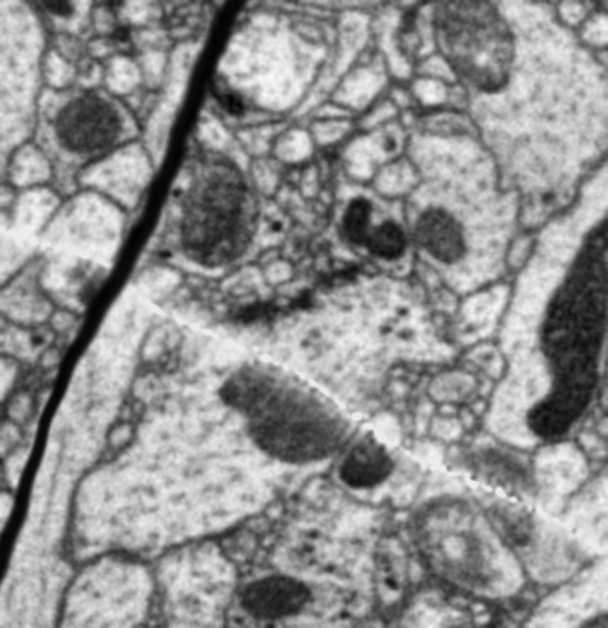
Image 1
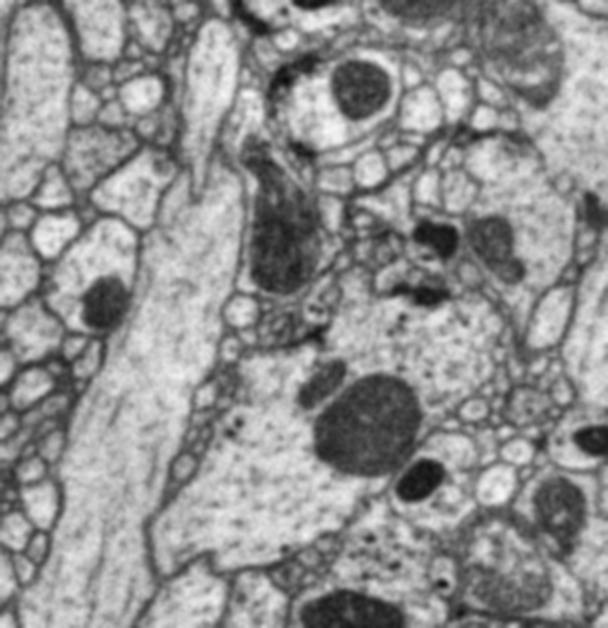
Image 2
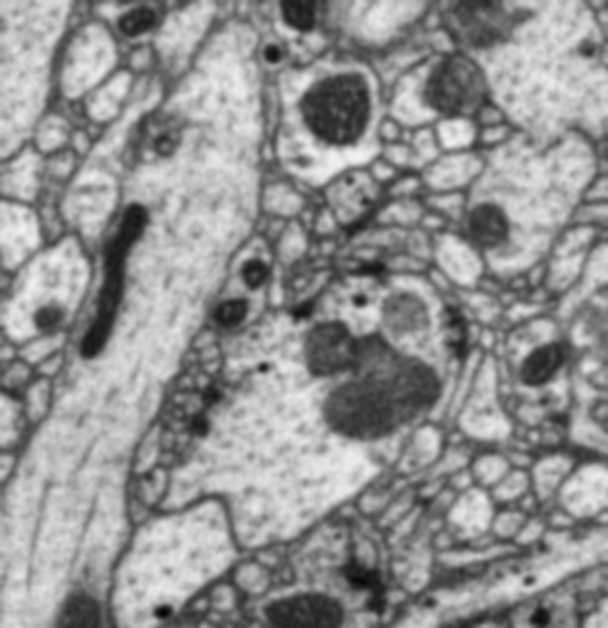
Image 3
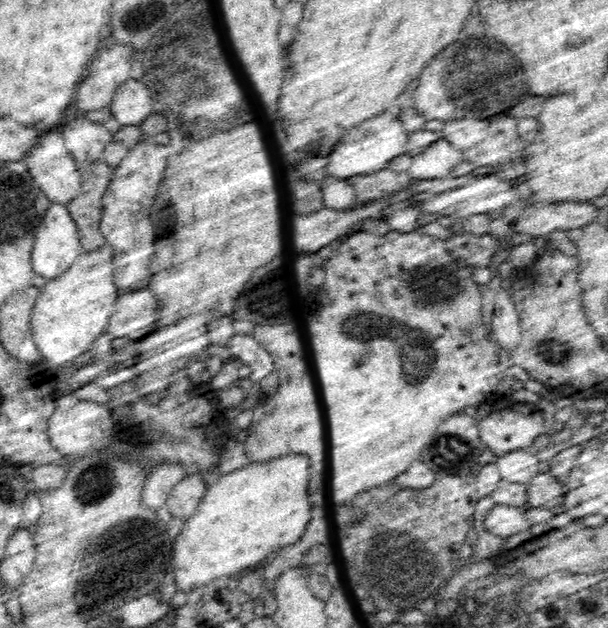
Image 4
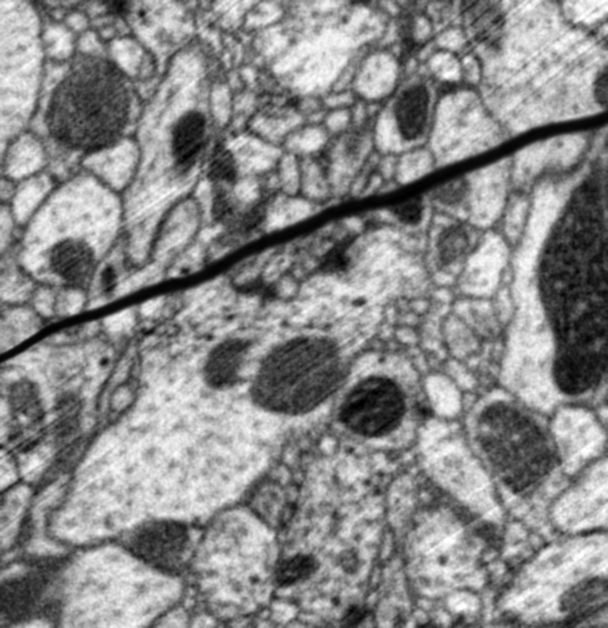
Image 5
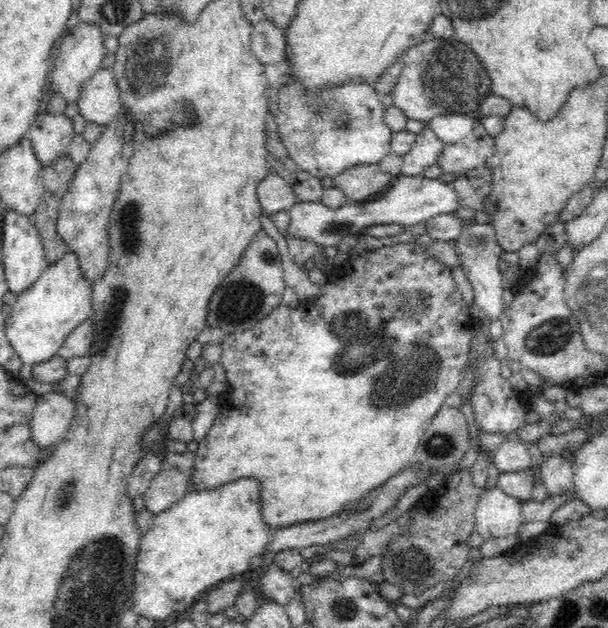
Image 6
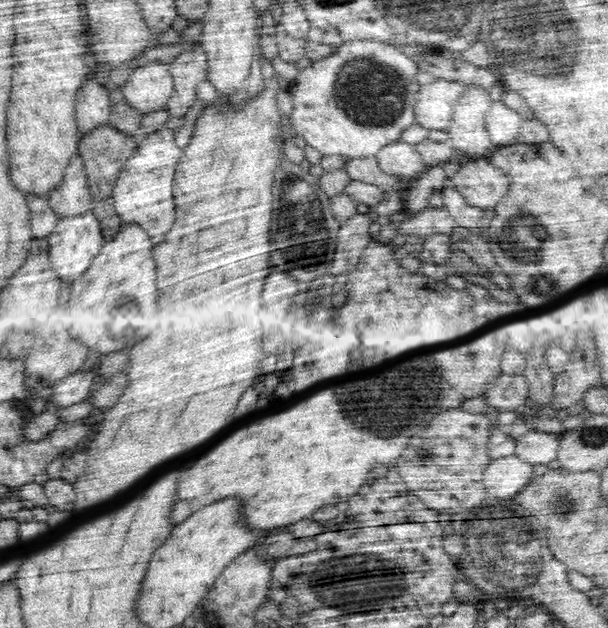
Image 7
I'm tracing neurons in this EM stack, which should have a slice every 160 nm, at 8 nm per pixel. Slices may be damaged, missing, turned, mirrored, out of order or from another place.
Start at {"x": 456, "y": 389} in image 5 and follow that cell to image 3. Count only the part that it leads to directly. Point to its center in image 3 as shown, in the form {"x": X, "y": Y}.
{"x": 472, "y": 516}

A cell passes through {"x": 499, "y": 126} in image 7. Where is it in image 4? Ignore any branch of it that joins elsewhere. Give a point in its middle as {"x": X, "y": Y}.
{"x": 463, "y": 133}

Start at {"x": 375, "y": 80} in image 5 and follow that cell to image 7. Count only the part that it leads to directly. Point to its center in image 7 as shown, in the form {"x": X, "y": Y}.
{"x": 435, "y": 103}

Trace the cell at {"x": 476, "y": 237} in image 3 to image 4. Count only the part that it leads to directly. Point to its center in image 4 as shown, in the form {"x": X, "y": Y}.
{"x": 582, "y": 149}

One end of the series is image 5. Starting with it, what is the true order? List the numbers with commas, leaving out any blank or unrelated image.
5, 1, 2, 7, 3, 6, 4

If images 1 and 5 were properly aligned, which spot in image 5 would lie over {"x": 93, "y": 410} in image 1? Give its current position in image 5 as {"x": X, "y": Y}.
{"x": 99, "y": 380}

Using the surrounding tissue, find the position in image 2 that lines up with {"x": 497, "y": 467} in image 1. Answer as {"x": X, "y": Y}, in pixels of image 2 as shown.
{"x": 559, "y": 485}

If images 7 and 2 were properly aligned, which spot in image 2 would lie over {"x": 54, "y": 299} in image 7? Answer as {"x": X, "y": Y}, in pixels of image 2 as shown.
{"x": 32, "y": 280}

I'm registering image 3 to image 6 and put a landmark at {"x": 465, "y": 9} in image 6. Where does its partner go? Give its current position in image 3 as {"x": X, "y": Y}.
{"x": 472, "y": 18}

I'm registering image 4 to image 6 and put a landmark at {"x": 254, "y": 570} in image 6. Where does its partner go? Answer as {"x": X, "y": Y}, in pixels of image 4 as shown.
{"x": 285, "y": 559}

